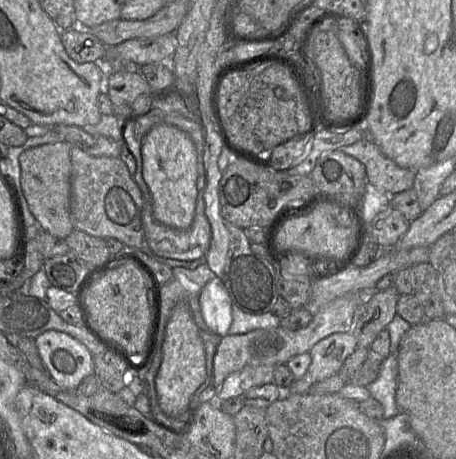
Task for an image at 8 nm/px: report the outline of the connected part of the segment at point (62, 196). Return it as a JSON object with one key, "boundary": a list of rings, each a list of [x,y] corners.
{"boundary":[[[63,141],[27,149],[19,156],[20,185],[30,212],[42,230],[61,239],[74,229],[70,218],[70,150],[71,145]]]}

